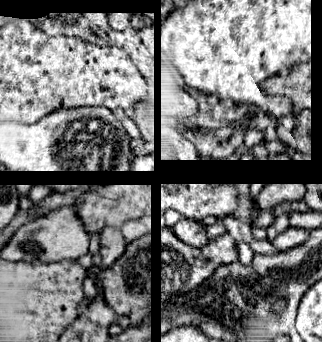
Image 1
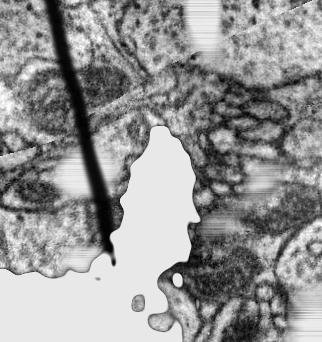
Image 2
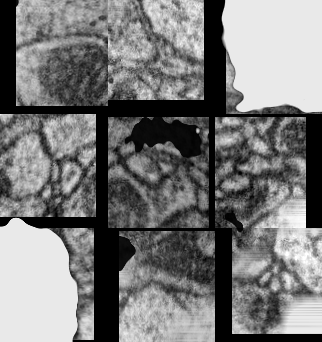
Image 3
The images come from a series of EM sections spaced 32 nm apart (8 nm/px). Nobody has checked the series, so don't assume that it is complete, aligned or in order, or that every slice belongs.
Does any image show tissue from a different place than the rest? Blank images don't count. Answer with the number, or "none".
none

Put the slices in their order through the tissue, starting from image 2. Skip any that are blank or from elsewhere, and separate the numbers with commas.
2, 1, 3

